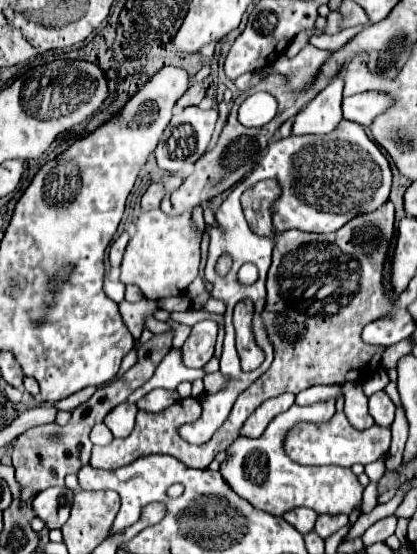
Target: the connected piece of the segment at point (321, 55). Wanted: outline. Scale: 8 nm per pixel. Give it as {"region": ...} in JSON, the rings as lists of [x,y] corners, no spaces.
{"region":[[[309,43],[295,57],[281,55],[273,63],[273,67],[277,73],[287,75],[289,87],[297,91],[299,87],[305,87],[307,83],[311,83],[311,79],[315,77],[315,71],[319,71],[319,67],[327,61],[327,55],[331,55],[331,51],[317,49]]]}

